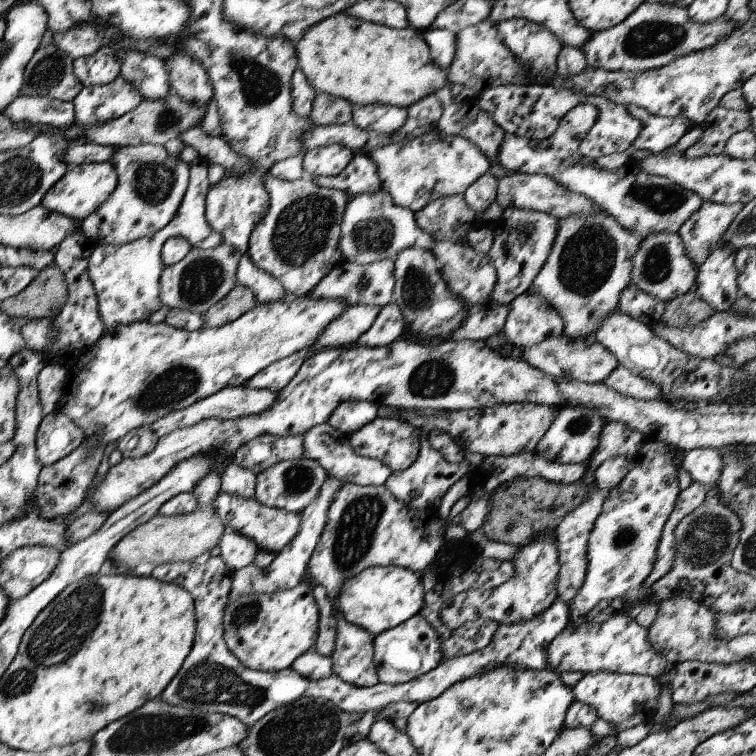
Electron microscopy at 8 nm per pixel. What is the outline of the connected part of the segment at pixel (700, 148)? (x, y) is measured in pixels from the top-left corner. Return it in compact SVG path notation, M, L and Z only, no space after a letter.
M716 106L700 126L703 128L702 138L684 152L684 156L689 159L722 154L725 144L733 134L750 128L749 109L736 110Z

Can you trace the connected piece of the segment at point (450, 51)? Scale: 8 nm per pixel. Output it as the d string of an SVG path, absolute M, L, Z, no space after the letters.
M430 26L423 35L424 40L428 43L433 63L448 72L456 52L456 34L448 29Z

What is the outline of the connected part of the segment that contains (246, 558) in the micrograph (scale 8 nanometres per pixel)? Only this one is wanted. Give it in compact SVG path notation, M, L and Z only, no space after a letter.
M226 528L219 542L221 557L233 571L252 565L258 554L257 544L239 532Z

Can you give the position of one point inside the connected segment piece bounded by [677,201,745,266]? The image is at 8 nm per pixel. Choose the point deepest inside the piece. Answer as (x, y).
(703, 231)

